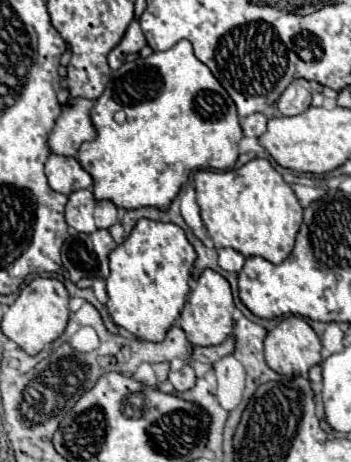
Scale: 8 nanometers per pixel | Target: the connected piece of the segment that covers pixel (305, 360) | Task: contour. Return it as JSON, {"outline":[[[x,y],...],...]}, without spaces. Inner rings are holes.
{"outline":[[[298,316],[284,318],[264,338],[266,364],[286,376],[306,376],[320,362],[320,338]]]}

